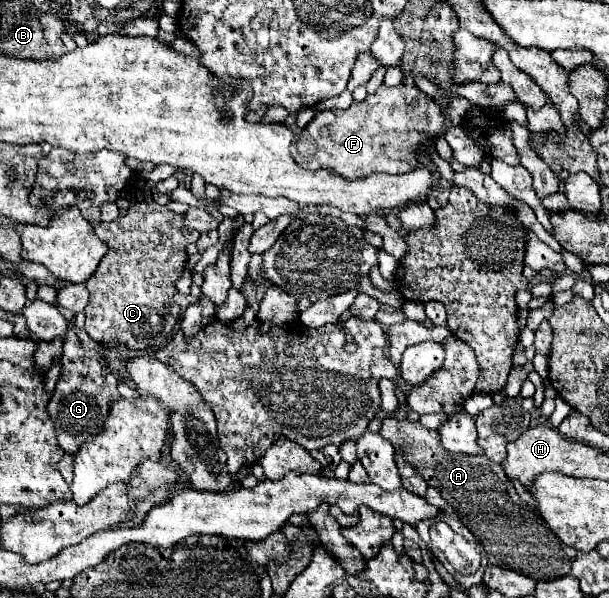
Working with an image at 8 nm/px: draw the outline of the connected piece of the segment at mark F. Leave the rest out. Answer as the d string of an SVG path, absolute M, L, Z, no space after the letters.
M381 85L365 101L349 109L329 109L315 115L315 143L299 143L293 151L297 163L309 169L327 167L341 177L361 179L371 173L407 173L419 167L421 147L427 147L445 129L445 115L435 99L415 85Z

